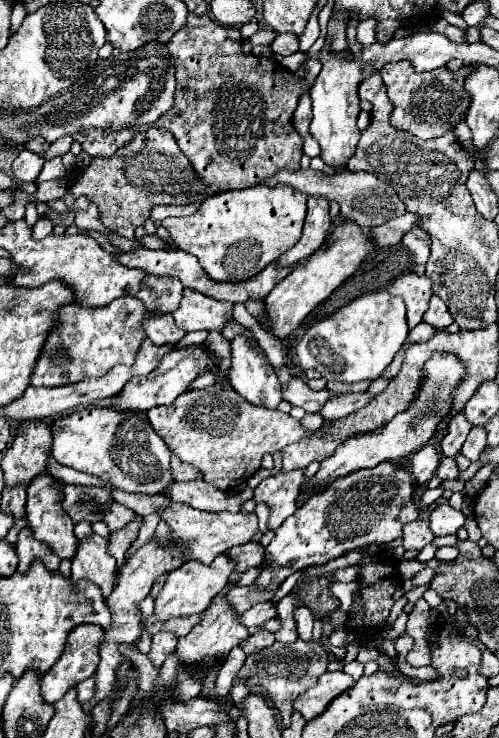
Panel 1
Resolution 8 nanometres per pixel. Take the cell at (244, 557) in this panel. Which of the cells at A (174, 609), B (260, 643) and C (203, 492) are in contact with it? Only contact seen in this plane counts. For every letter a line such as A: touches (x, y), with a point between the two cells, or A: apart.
A: touches (230, 561)
B: apart
C: apart

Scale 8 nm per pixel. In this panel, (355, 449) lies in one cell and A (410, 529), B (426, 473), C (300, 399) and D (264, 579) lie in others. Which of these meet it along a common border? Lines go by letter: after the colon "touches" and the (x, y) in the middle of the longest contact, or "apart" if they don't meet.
A: apart
B: touches (419, 448)
C: apart
D: touches (357, 470)

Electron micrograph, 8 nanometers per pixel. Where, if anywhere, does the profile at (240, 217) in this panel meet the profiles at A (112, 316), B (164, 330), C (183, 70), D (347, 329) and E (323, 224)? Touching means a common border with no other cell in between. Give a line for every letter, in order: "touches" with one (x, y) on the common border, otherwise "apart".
A: apart
B: apart
C: touches (236, 188)
D: apart
E: touches (301, 230)

